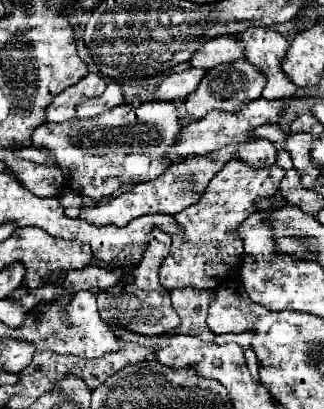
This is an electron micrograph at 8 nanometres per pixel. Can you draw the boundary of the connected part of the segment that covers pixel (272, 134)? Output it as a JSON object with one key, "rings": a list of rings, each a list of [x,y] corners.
{"rings":[[[262,125],[252,130],[252,134],[259,138],[270,140],[274,145],[282,144],[286,141],[287,134],[282,131],[279,125]]]}

